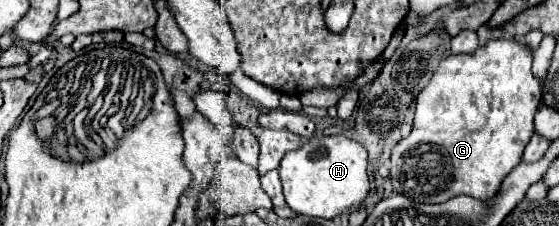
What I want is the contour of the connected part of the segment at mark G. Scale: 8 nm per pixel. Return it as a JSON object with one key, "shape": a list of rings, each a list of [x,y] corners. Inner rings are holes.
{"shape":[[[491,39],[487,45],[479,47],[471,55],[449,55],[449,57],[441,59],[441,63],[435,69],[429,85],[417,97],[413,131],[405,139],[407,149],[401,155],[403,163],[399,163],[399,157],[391,157],[391,181],[393,181],[393,185],[399,189],[399,193],[415,199],[417,203],[445,203],[447,199],[457,197],[457,195],[469,195],[469,197],[475,197],[475,199],[491,199],[499,191],[503,179],[513,171],[513,167],[519,165],[523,149],[529,143],[531,135],[535,133],[533,115],[537,113],[539,105],[541,105],[541,81],[533,73],[533,49],[529,49],[525,43],[519,43],[517,39]]]}

